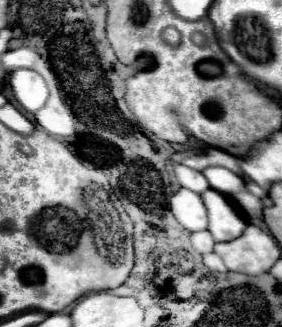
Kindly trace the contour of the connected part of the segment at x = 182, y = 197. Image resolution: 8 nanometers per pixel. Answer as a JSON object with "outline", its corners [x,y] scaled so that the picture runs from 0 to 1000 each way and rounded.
{"outline":[[[635,578],[599,609],[599,627],[606,627],[606,651],[656,700],[670,706],[734,700],[734,639],[713,615],[713,596],[670,578]]]}

